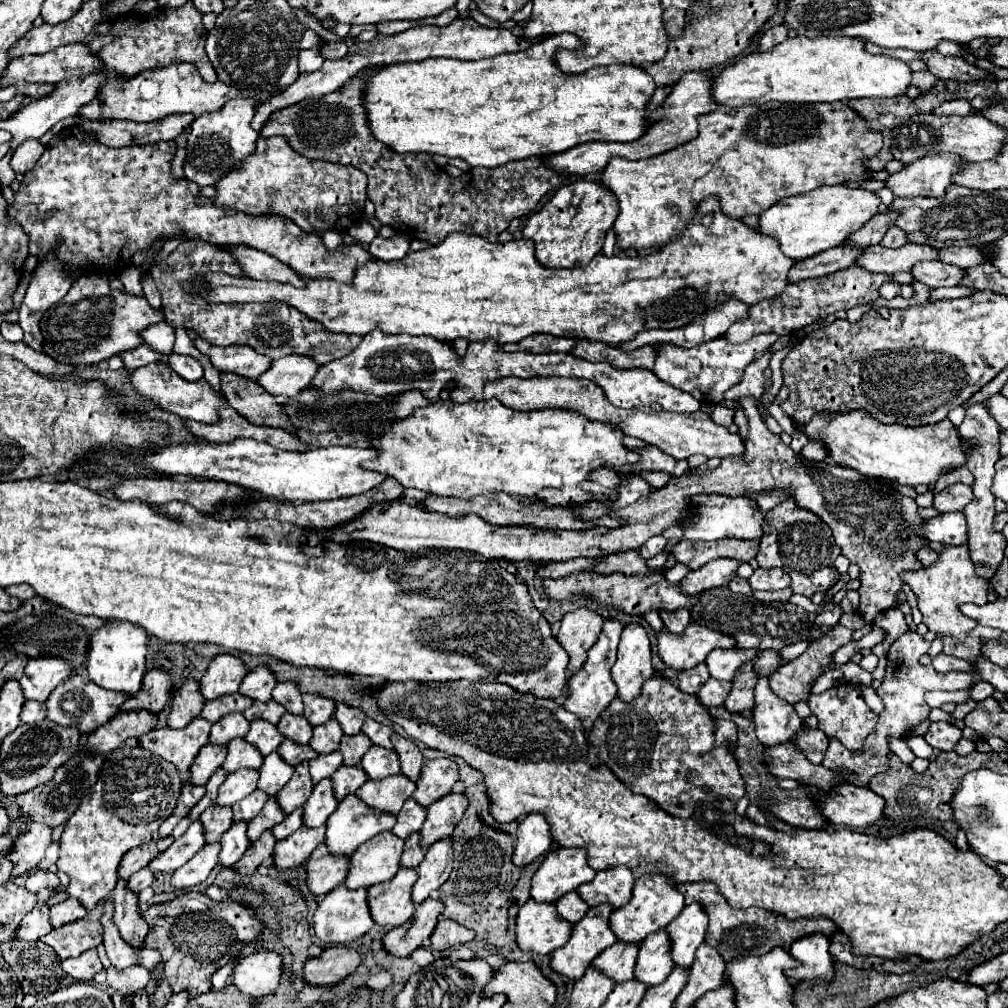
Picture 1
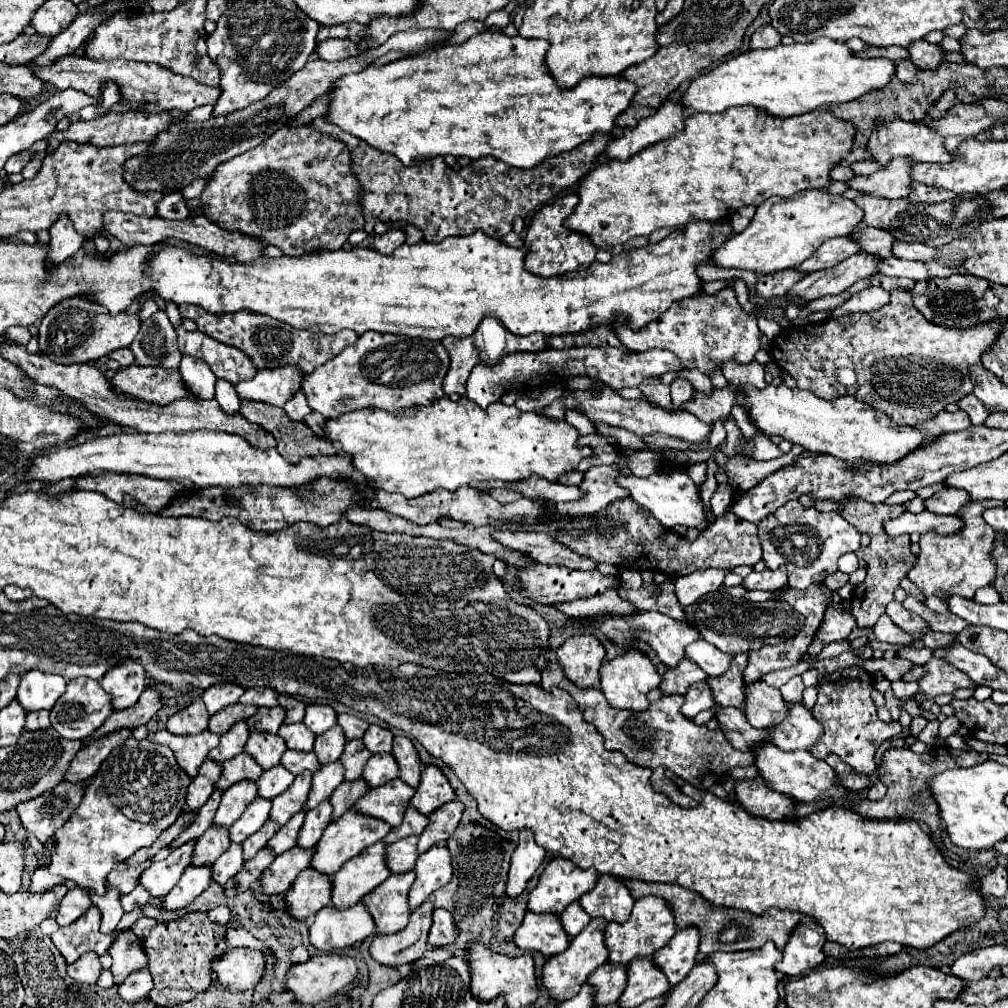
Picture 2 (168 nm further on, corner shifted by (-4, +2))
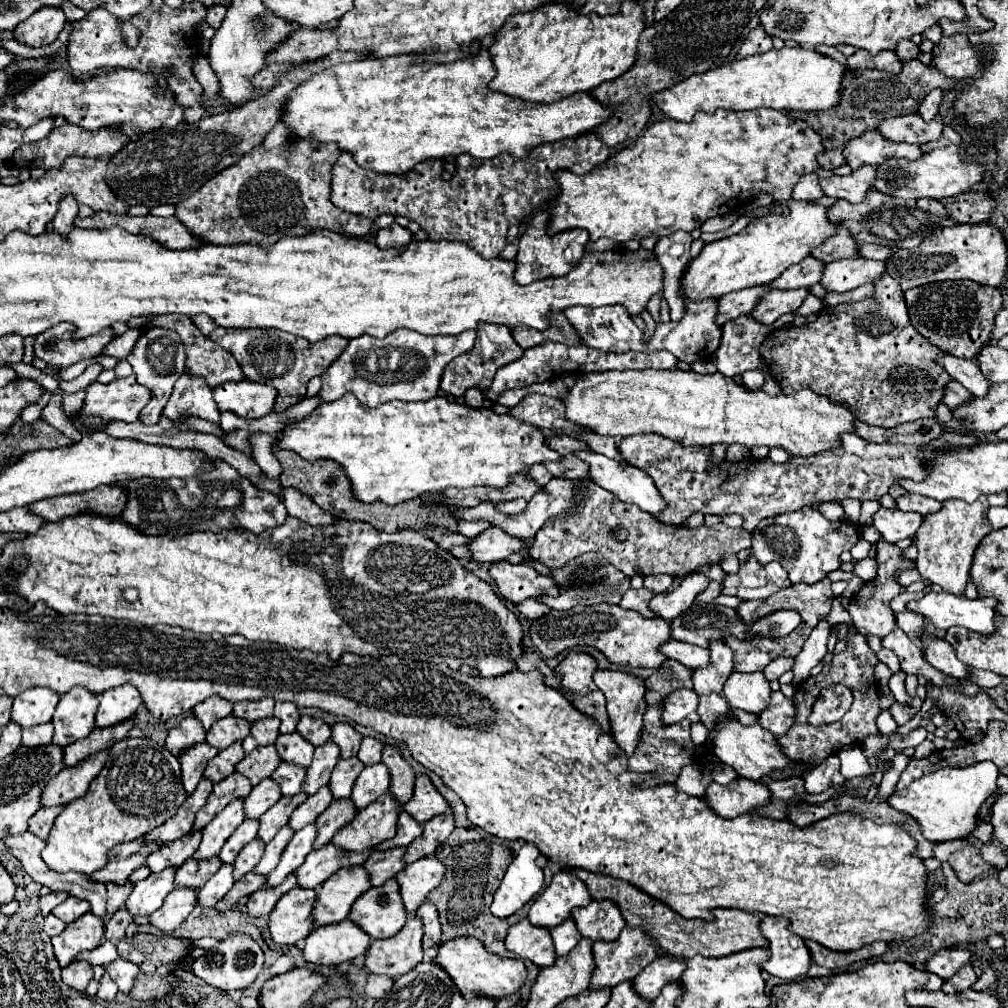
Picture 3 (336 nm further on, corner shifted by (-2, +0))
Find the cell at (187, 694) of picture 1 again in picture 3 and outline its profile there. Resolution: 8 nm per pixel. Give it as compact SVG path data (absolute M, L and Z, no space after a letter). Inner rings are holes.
M190 715L178 727L170 729L168 739L166 739L166 747L170 749L170 753L174 757L180 757L180 753L184 749L202 743L204 737L206 737L206 731L202 731L202 723L198 723L198 719L194 719L194 715Z

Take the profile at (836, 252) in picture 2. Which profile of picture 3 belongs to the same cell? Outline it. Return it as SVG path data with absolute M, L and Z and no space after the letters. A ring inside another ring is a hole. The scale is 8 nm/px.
M806 257L802 263L790 267L790 271L786 271L778 279L774 279L774 283L770 283L770 287L780 289L780 291L810 287L810 285L818 283L818 279L822 277L822 267L824 267L822 261L818 261L814 257Z

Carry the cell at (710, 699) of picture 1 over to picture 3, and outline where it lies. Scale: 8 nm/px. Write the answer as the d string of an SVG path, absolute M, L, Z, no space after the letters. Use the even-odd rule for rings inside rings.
M678 689L662 701L662 707L664 707L662 709L662 723L674 725L674 723L686 719L688 713L696 711L698 695L692 689Z

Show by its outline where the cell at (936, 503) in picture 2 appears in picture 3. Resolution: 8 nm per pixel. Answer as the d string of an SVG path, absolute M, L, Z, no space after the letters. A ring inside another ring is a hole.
M902 495L896 499L896 505L902 511L916 511L920 515L928 515L928 513L936 513L940 511L942 503L938 503L936 499L924 497L924 495Z

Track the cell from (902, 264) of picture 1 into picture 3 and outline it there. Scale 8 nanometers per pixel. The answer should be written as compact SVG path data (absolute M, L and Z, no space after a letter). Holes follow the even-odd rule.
M798 289L798 291L766 291L758 299L758 303L756 303L756 307L752 309L750 315L762 325L772 325L784 313L796 311L802 305L806 295L808 295L806 289Z

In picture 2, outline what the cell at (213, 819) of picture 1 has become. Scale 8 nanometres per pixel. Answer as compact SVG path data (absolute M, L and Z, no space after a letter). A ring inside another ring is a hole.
M210 825L204 831L204 837L200 837L196 841L192 863L196 863L196 865L212 865L228 849L228 845L230 845L228 829L224 829L220 825Z

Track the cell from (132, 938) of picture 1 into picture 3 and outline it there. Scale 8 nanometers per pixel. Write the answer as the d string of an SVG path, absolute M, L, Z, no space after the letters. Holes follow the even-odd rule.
M104 973L102 981L100 981L100 989L98 989L98 999L112 1001L116 997L116 993L118 993L118 985Z

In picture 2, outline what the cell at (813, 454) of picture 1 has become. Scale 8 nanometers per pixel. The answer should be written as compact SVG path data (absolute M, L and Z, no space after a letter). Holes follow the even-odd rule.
M795 445L787 453L782 455L780 459L770 459L770 461L756 461L756 459L742 459L740 455L726 459L720 451L714 455L718 467L728 475L728 483L734 491L748 491L752 485L758 485L764 477L768 477L770 473L774 473L776 469L784 469L790 467L797 456L804 449Z

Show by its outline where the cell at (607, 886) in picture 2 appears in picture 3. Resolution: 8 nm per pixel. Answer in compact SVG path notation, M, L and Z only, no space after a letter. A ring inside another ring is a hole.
M592 901L588 907L572 911L572 919L582 937L592 941L614 941L626 925L618 907L614 907L610 901Z

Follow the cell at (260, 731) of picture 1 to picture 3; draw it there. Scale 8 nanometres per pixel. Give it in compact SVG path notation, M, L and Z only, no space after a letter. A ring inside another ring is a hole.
M272 745L258 747L238 763L236 771L242 773L244 777L248 777L252 781L252 785L258 785L262 779L270 777L280 763L282 763L282 759L278 759L276 747L272 747Z

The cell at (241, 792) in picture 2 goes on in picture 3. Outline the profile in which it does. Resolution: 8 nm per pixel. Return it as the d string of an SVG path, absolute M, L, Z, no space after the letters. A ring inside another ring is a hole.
M238 799L238 803L230 803L230 807L226 807L226 811L220 811L202 829L202 841L194 853L194 859L202 861L202 859L210 859L210 857L218 855L222 845L226 843L226 839L242 825L242 821L244 821L244 811L242 811L242 801Z

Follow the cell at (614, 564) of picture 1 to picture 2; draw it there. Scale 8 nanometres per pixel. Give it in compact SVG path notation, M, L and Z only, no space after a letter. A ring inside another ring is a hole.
M496 529L492 531L492 537L510 549L518 549L532 555L536 563L564 565L570 569L584 569L584 571L594 571L598 567L594 559L578 555L576 551L558 543L550 533L522 531L522 529Z

